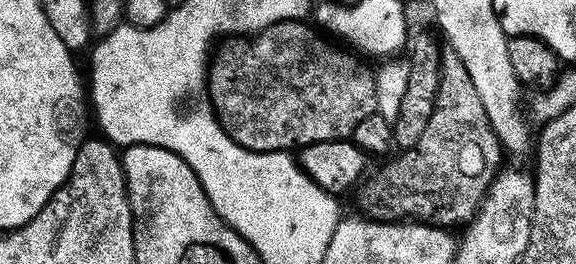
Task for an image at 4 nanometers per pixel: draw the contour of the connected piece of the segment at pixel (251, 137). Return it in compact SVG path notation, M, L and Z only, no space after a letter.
M302 19L272 23L266 29L262 29L259 33L253 35L231 35L225 38L225 40L213 50L208 62L208 94L210 93L211 101L209 101L209 104L214 110L215 117L217 117L219 123L222 124L222 130L240 147L251 149L257 153L281 153L283 151L294 151L301 146L311 145L312 143L345 141L353 138L356 126L358 126L363 119L368 119L368 115L372 115L376 112L378 108L378 104L376 103L376 87L378 86L378 82L372 69L369 69L369 67L365 65L367 62L363 60L357 52L351 51L349 48L341 47L342 49L337 49L337 47L333 45L333 43L335 44L333 40L323 36L313 24L310 26L305 25L306 23L307 22Z

